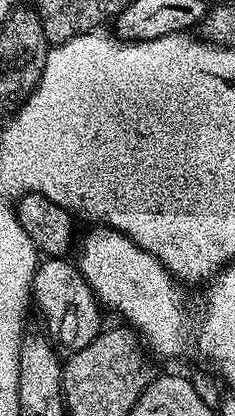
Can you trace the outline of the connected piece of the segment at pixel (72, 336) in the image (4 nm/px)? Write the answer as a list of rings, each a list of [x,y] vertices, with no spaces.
[[[47,258],[44,261],[44,264],[42,261],[36,267],[35,277],[31,283],[33,304],[39,307],[39,312],[43,315],[43,324],[47,327],[46,335],[60,349],[67,348],[68,353],[73,353],[87,346],[101,330],[101,305],[95,299],[93,290],[85,282],[78,267],[72,261],[70,264],[70,259]]]

